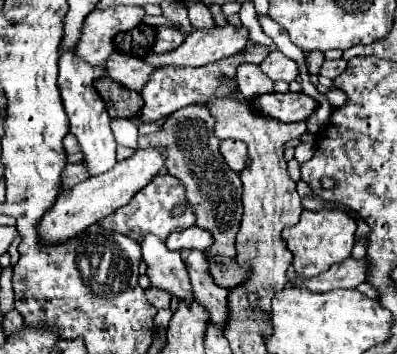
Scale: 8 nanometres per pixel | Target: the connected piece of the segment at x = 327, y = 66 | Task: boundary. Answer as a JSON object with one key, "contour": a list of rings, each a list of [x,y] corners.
{"contour":[[[344,59],[324,61],[324,63],[322,63],[322,67],[320,67],[320,75],[334,79],[334,77],[338,77],[338,75],[340,75],[344,69],[346,69],[346,61],[344,61]]]}

